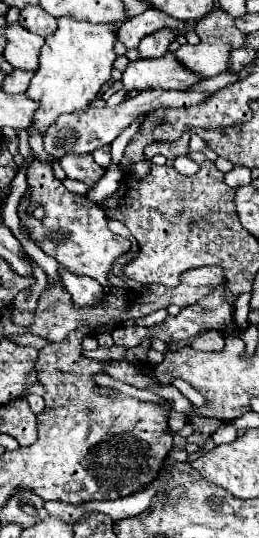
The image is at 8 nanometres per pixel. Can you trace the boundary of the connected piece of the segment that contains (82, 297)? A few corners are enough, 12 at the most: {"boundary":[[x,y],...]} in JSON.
{"boundary":[[58,264],[62,284],[74,306],[98,306],[104,288],[86,276],[66,272]]}

